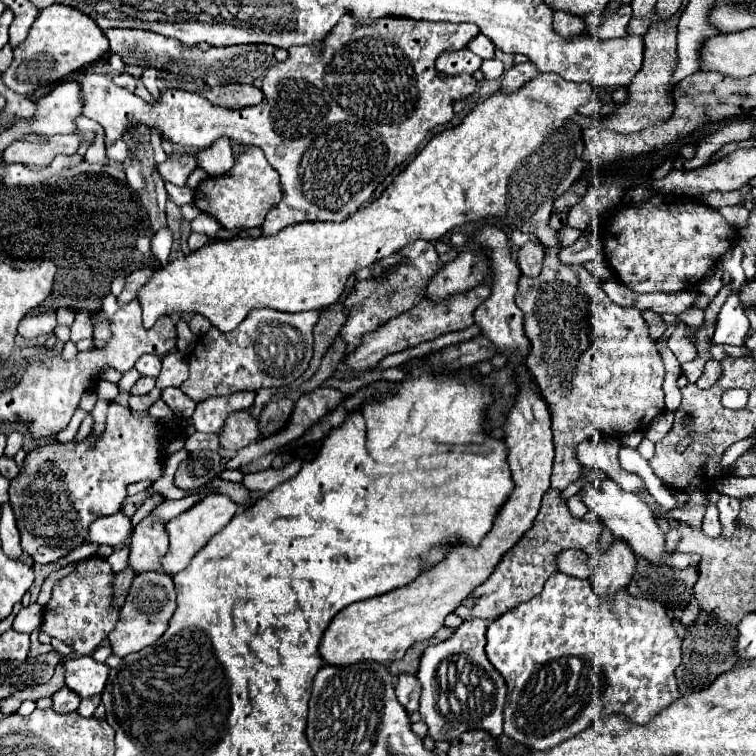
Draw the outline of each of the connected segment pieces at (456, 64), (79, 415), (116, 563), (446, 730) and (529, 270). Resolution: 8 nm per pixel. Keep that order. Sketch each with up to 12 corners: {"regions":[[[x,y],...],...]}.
{"regions":[[[470,49],[442,53],[436,67],[448,75],[472,75],[482,59]],[[84,409],[74,413],[70,425],[56,435],[58,441],[70,441],[86,417]],[[128,547],[114,551],[106,561],[114,573],[126,569]],[[482,619],[430,645],[416,673],[434,741],[502,735],[506,681]],[[526,243],[518,251],[524,277],[538,277],[544,249]]]}

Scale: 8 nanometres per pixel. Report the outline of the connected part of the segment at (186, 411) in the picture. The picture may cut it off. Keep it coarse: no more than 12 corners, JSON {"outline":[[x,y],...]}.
{"outline":[[182,389],[162,391],[164,403],[180,417],[194,413],[194,399]]}

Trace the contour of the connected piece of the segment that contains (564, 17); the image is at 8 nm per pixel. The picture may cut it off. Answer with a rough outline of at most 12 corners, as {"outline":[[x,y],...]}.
{"outline":[[558,11],[554,29],[574,37],[586,29],[584,17]]}

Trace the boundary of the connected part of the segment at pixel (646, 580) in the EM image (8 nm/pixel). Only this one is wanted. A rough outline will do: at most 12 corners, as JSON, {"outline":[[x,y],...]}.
{"outline":[[638,557],[628,593],[688,605],[698,571]]}

